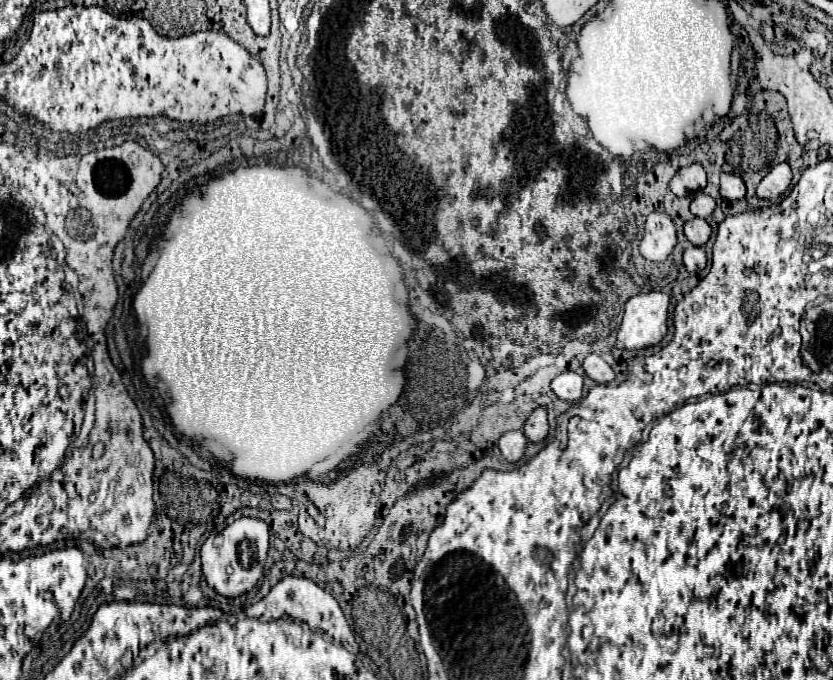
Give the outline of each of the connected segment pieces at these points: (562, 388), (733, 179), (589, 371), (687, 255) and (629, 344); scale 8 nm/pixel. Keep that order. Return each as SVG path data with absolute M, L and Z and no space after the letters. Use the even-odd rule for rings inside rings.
M564 372L558 374L552 382L550 382L552 392L566 402L578 402L582 396L582 376L578 376L576 372Z
M722 174L720 176L720 194L726 200L740 200L746 194L746 186L736 174Z
M588 354L584 364L582 364L586 376L594 382L600 382L600 384L606 384L606 382L612 382L614 380L614 370L598 356L598 354Z
M690 246L684 250L684 266L690 274L698 274L706 268L704 246Z
M648 292L632 296L624 306L624 318L618 330L616 348L648 348L656 346L668 332L668 294Z

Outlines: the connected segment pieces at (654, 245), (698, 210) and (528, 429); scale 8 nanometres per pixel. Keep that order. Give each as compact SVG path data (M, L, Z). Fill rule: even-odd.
M652 212L646 218L644 236L640 242L640 254L650 262L664 262L676 246L676 228L670 216Z
M698 192L698 194L694 196L692 204L690 204L690 212L692 212L694 216L698 216L698 218L708 218L708 216L712 214L714 206L716 206L714 198L706 196L704 192Z
M536 408L528 420L524 422L524 436L530 442L540 442L548 434L548 420L546 420L546 408Z

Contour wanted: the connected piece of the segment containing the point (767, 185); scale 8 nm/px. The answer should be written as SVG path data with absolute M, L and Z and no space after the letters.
M778 164L762 178L762 182L756 188L756 194L758 194L758 198L776 200L788 190L790 180L792 180L790 166L788 164Z

